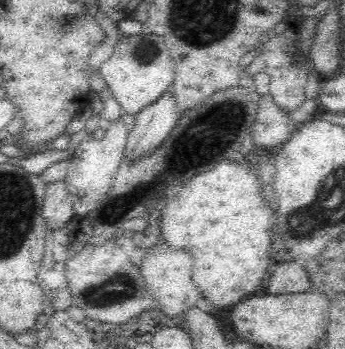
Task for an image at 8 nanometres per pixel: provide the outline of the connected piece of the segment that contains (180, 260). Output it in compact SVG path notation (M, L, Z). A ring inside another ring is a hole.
M161 239L161 245L147 249L140 265L143 278L147 281L147 288L156 300L157 307L171 317L179 317L195 306L197 299L202 297L192 279L193 264L193 257L185 249L175 251Z

